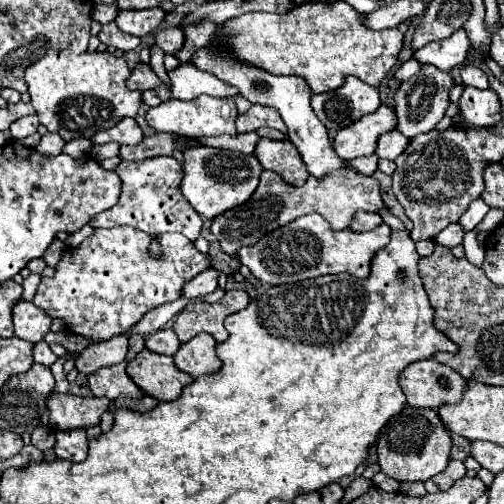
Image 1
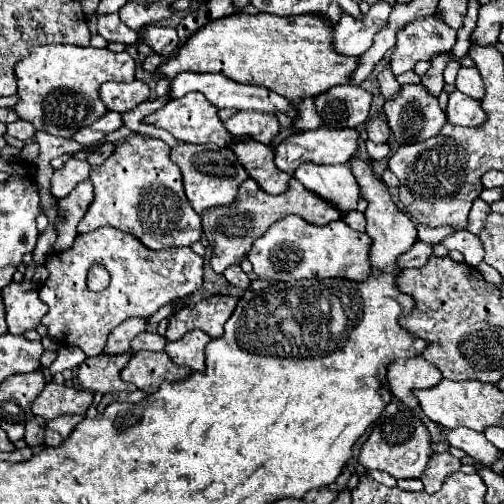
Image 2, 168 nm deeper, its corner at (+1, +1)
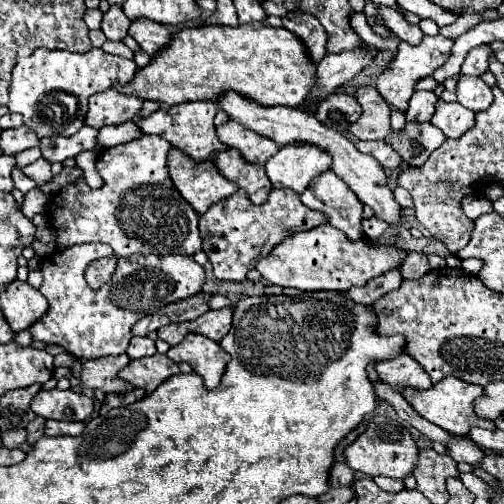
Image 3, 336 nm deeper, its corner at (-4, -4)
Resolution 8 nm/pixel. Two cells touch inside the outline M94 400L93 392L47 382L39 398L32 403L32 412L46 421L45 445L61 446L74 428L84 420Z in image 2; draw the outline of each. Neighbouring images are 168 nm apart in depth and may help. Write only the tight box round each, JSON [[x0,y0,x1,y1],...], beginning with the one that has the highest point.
[[32,381,94,421],[45,415,85,446]]

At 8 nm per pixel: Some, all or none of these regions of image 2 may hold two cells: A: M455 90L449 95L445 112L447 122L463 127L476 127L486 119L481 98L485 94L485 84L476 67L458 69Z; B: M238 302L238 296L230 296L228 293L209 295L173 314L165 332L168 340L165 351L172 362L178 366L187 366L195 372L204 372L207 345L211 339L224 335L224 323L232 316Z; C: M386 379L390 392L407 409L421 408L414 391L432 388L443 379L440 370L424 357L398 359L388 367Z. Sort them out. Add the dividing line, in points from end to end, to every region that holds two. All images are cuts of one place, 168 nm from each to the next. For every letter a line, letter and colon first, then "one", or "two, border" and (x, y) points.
A: two, border (456, 89), (461, 93), (480, 100)
B: two, border (211, 338), (201, 329), (195, 328), (187, 331), (179, 339), (168, 341)
C: one

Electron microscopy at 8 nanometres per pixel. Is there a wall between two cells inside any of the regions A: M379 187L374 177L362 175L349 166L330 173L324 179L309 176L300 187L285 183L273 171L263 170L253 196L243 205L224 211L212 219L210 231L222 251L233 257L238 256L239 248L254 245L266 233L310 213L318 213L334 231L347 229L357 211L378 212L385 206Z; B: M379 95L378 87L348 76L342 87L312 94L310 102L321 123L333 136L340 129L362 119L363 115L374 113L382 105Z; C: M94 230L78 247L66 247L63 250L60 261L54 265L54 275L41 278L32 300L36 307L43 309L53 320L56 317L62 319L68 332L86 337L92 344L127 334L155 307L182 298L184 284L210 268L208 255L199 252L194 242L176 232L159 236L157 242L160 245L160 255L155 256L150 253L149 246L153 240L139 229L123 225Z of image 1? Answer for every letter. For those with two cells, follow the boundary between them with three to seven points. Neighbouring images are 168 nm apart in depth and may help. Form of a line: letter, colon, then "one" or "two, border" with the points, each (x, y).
A: one
B: one
C: one

